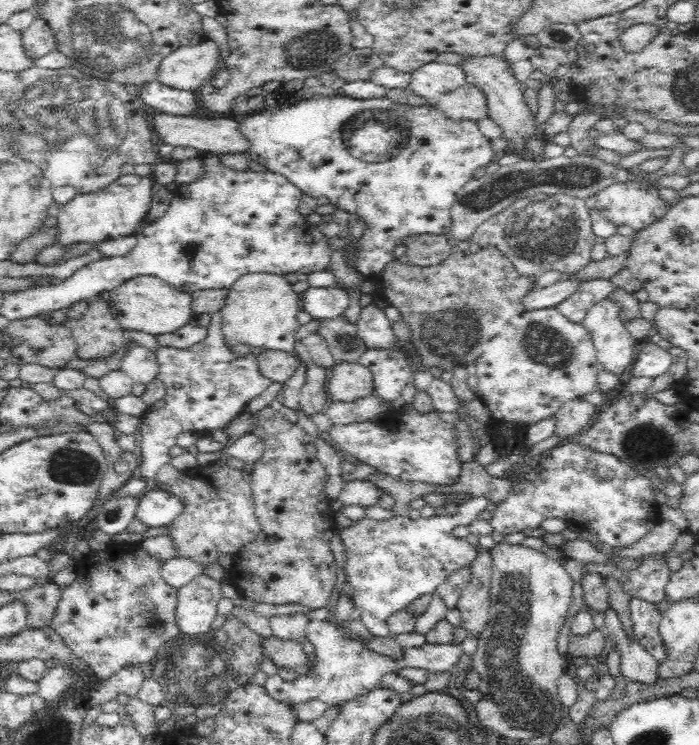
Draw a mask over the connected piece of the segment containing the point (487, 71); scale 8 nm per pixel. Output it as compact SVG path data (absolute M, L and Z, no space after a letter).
M466 57L466 61L461 65L461 67L464 70L464 73L466 74L466 81L469 84L474 84L475 86L478 86L484 93L487 99L487 106L488 106L488 116L492 117L492 119L494 119L494 121L496 121L496 123L498 123L498 125L500 125L500 127L502 127L502 129L504 129L504 139L506 140L511 140L513 142L513 147L510 149L510 151L506 151L506 152L511 152L512 154L516 154L516 155L521 155L526 157L530 157L530 155L526 152L526 149L524 149L524 140L526 140L526 138L533 138L533 134L534 134L534 129L535 129L535 119L534 121L532 120L530 113L528 112L529 110L527 109L527 107L525 106L524 102L523 102L523 88L520 86L520 83L518 83L518 80L516 80L515 76L512 75L512 70L510 69L510 65L508 65L508 63L506 63L506 61L504 61L504 58L498 58L498 57L483 57L480 59L470 59L468 57Z

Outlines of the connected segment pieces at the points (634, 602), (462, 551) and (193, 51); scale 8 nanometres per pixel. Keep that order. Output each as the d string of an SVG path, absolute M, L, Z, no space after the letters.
M632 597L629 600L629 609L633 636L660 666L669 657L659 632L663 612L656 607L656 603L650 603L640 597Z
M480 496L459 506L455 516L410 519L395 516L388 520L366 517L352 521L350 526L336 529L336 535L346 548L348 561L345 571L352 586L353 602L361 612L361 621L376 637L391 637L388 618L412 604L422 595L431 596L456 572L471 569L479 548L473 548L464 538L456 538L454 529L469 526L491 502Z
M209 39L203 44L194 47L183 47L162 60L157 75L157 82L183 92L199 93L200 88L208 84L209 79L218 71L219 61L218 47Z

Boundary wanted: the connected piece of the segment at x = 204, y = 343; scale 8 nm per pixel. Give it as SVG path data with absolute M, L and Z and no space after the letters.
M212 314L212 324L208 328L206 338L200 342L188 346L188 348L172 348L161 346L156 352L156 360L159 366L158 380L164 384L166 393L163 398L164 406L156 409L148 409L142 414L138 429L142 434L142 443L138 446L138 471L137 475L153 484L157 478L158 470L164 464L170 463L170 450L176 446L179 434L191 432L197 435L209 435L214 430L223 430L241 414L247 411L248 402L260 396L266 388L272 386L272 380L266 378L259 369L256 356L247 355L236 357L227 347L221 331L221 314Z

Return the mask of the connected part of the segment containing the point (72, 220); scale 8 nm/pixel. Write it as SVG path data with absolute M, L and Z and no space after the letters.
M132 173L120 176L106 188L90 194L75 195L58 212L60 246L74 242L97 244L134 234L142 226L150 209L152 188L154 188L153 176L138 176Z

